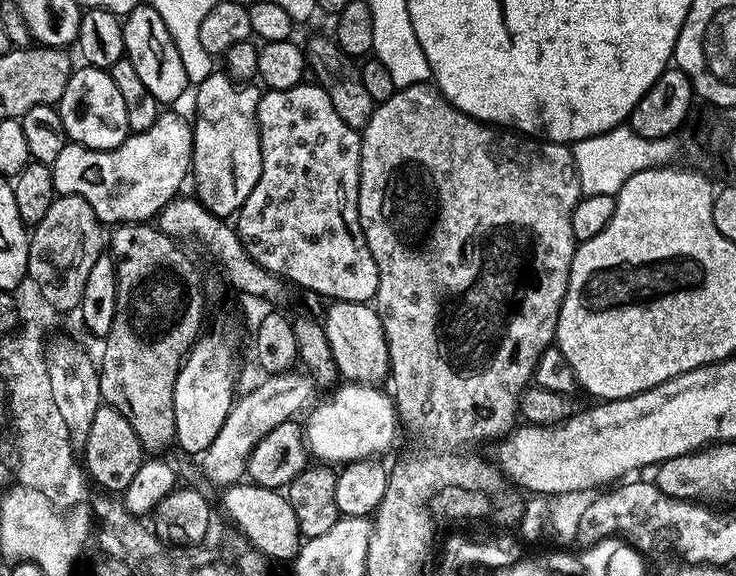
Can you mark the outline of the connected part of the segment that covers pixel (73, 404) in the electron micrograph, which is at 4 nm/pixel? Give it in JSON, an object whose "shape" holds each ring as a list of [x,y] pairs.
{"shape":[[[56,336],[44,346],[46,371],[50,376],[51,393],[54,403],[62,414],[69,434],[77,445],[84,445],[94,423],[94,414],[102,407],[100,399],[100,374],[95,359],[88,357],[88,352],[76,340],[68,336]]]}

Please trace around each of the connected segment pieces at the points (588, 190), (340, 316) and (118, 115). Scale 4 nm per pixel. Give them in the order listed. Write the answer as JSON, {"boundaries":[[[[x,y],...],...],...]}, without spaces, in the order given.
{"boundaries":[[[[628,124],[579,140],[572,146],[572,157],[575,158],[581,193],[588,196],[617,194],[634,174],[644,169],[659,167],[664,162],[662,154],[656,152],[659,148],[660,140],[642,138]]],[[[338,300],[329,305],[328,313],[322,316],[322,323],[326,338],[330,342],[337,373],[345,381],[354,384],[383,385],[390,376],[388,343],[375,307],[371,303],[355,304],[345,300]]],[[[91,66],[77,67],[73,71],[70,82],[66,82],[66,94],[62,94],[58,107],[64,133],[71,143],[80,144],[83,148],[93,148],[99,152],[105,152],[118,147],[130,134],[126,122],[126,105],[122,102],[122,94],[118,91],[118,86],[114,86],[111,71]]]]}

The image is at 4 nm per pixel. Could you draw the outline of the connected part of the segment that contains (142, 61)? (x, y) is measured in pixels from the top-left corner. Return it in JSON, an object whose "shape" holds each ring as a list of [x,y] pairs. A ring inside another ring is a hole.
{"shape":[[[142,2],[128,13],[122,20],[124,26],[124,54],[138,70],[138,78],[146,85],[146,90],[154,94],[161,106],[172,104],[184,91],[190,88],[186,78],[186,69],[182,67],[182,54],[178,54],[178,46],[174,46],[174,38],[170,38],[170,30],[166,30],[166,22],[147,4]]]}

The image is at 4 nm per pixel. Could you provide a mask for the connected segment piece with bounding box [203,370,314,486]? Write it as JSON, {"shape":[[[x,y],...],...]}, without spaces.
{"shape":[[[296,371],[265,375],[264,381],[257,388],[250,389],[241,400],[239,397],[233,403],[222,430],[218,430],[218,438],[214,438],[214,442],[203,457],[204,464],[208,467],[208,476],[214,483],[229,486],[243,481],[254,446],[258,446],[258,442],[266,438],[266,434],[274,430],[274,426],[282,426],[282,422],[291,420],[297,415],[295,412],[303,413],[309,407],[308,399],[312,396],[314,380],[307,371]]]}

